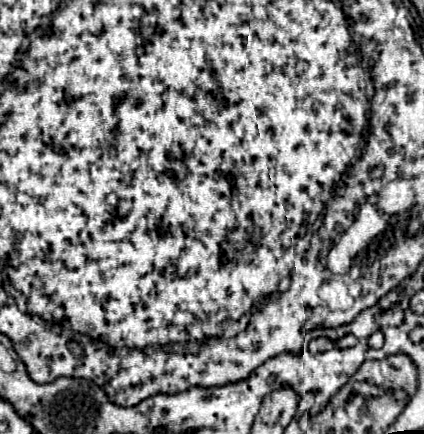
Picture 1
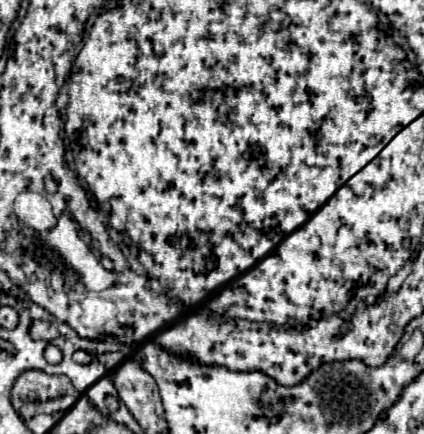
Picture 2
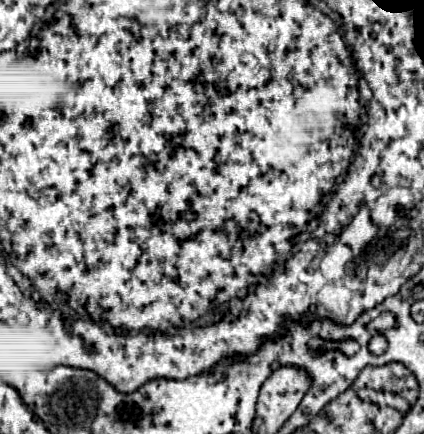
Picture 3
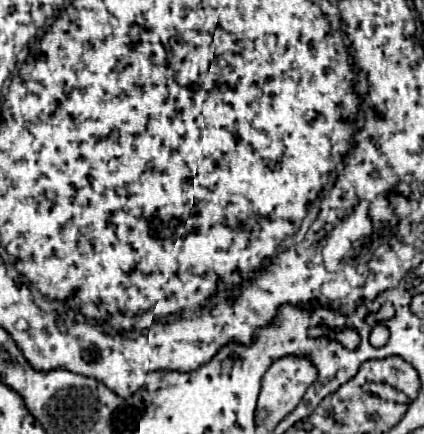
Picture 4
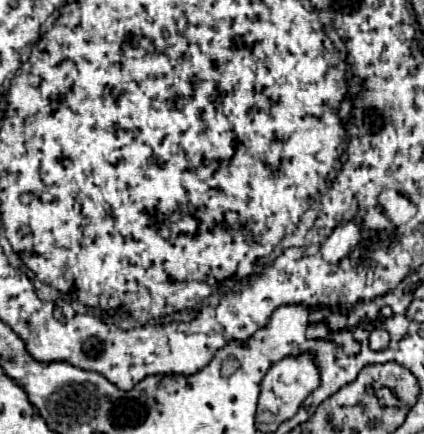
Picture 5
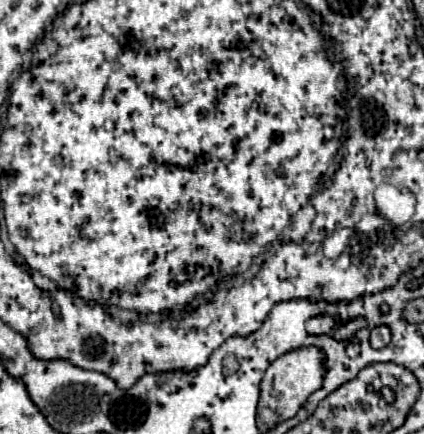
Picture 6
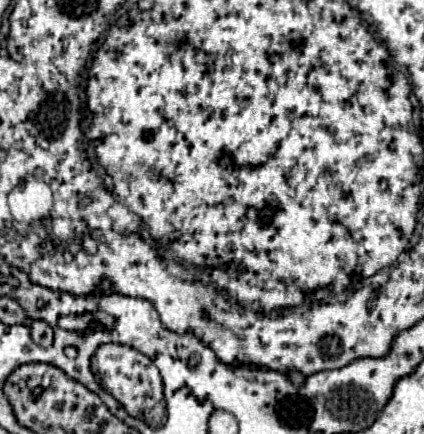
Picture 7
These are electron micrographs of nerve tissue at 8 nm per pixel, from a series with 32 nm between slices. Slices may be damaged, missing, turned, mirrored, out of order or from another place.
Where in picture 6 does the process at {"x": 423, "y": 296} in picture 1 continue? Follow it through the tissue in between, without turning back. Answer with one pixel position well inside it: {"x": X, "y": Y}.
{"x": 418, "y": 311}

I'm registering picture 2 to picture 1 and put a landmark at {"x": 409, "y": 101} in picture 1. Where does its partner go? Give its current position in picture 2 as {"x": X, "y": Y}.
{"x": 19, "y": 115}

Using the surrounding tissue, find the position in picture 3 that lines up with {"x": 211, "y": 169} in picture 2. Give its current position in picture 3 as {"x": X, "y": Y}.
{"x": 220, "y": 160}

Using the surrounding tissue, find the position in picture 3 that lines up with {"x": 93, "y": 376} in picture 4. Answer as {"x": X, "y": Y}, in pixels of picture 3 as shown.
{"x": 94, "y": 370}

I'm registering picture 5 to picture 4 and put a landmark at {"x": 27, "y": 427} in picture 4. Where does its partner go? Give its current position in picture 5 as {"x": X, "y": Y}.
{"x": 28, "y": 421}

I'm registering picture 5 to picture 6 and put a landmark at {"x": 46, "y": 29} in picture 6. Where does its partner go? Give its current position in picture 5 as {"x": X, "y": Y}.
{"x": 46, "y": 29}

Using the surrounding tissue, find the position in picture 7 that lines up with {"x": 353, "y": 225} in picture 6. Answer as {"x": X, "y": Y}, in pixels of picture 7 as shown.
{"x": 70, "y": 225}

